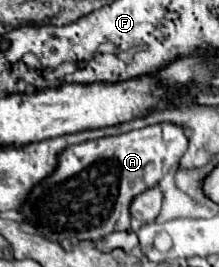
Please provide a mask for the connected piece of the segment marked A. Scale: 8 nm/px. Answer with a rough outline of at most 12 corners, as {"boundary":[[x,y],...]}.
{"boundary":[[155,124],[73,144],[19,212],[47,240],[131,230],[133,198],[179,164]]}

